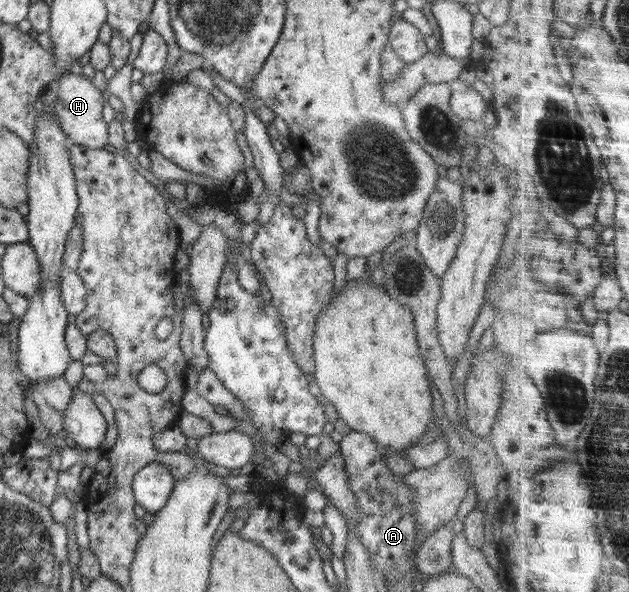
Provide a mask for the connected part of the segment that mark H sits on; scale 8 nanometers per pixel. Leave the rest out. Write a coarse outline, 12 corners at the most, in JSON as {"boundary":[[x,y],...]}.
{"boundary":[[82,73],[58,82],[55,121],[69,142],[109,145],[106,94]]}

